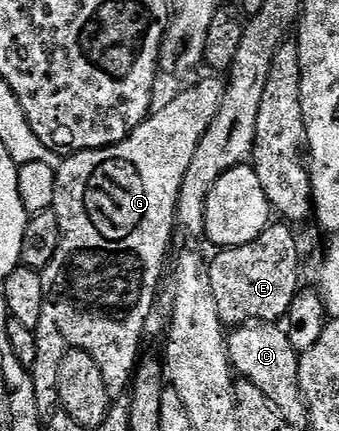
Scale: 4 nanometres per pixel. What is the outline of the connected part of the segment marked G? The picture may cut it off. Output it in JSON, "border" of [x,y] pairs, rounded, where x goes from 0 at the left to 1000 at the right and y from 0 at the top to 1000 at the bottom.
{"border":[[[622,176],[634,181],[599,181],[590,186],[578,200],[563,200],[555,209],[540,209],[531,213],[519,227],[504,227],[481,248],[448,253],[445,262],[437,265],[434,276],[413,288],[392,309],[386,309],[378,320],[357,325],[339,339],[316,339],[304,348],[245,348],[236,357],[215,357],[183,369],[174,392],[162,397],[165,408],[165,450],[162,471],[156,485],[168,510],[174,513],[174,527],[180,529],[180,566],[168,575],[168,594],[156,594],[156,603],[145,615],[127,624],[127,675],[133,677],[133,696],[127,698],[130,722],[150,724],[150,719],[165,719],[174,729],[198,729],[198,749],[186,756],[186,784],[198,798],[218,798],[230,810],[263,817],[274,826],[274,835],[286,835],[286,854],[298,854],[298,863],[310,872],[310,891],[316,893],[316,907],[330,928],[351,928],[378,912],[381,898],[398,872],[398,852],[410,847],[416,838],[416,819],[410,821],[410,800],[422,794],[422,763],[434,756],[434,735],[445,729],[445,717],[457,710],[457,671],[469,664],[469,643],[481,636],[481,596],[493,589],[493,578],[504,571],[504,541],[519,541],[522,517],[516,510],[516,494],[522,492],[522,464],[528,462],[528,448],[534,445],[534,418],[546,418],[546,399],[558,390],[558,381],[569,374],[569,353],[581,353],[581,334],[593,334],[593,316],[605,316],[605,297],[617,297],[617,288],[628,288],[628,269],[640,269],[640,251],[652,251],[652,232],[658,230],[658,204],[664,197],[661,183],[646,176]]]}

